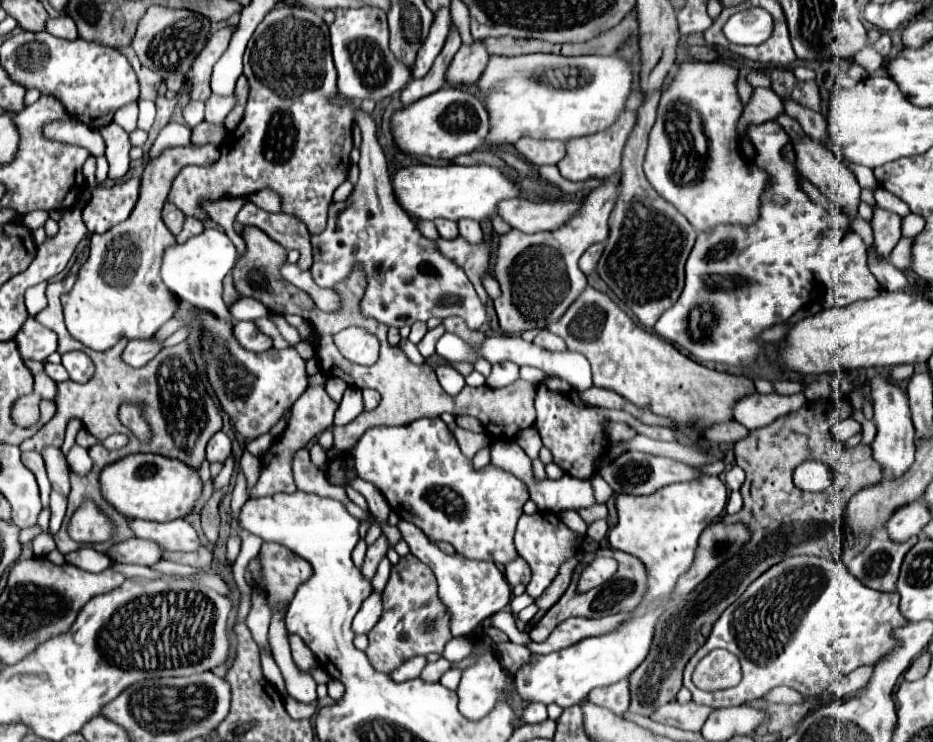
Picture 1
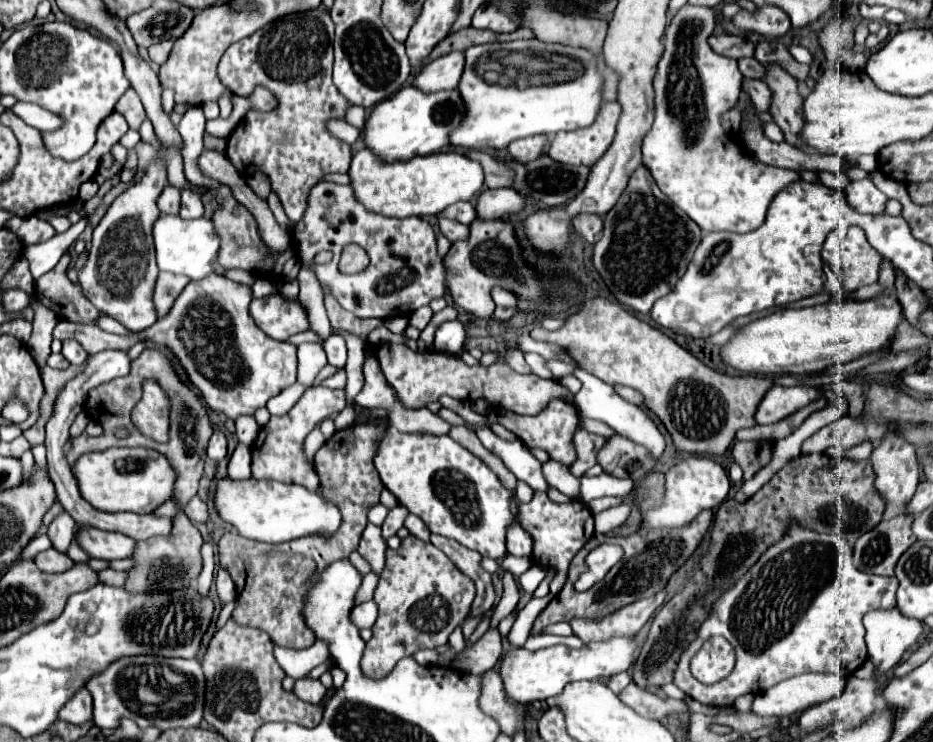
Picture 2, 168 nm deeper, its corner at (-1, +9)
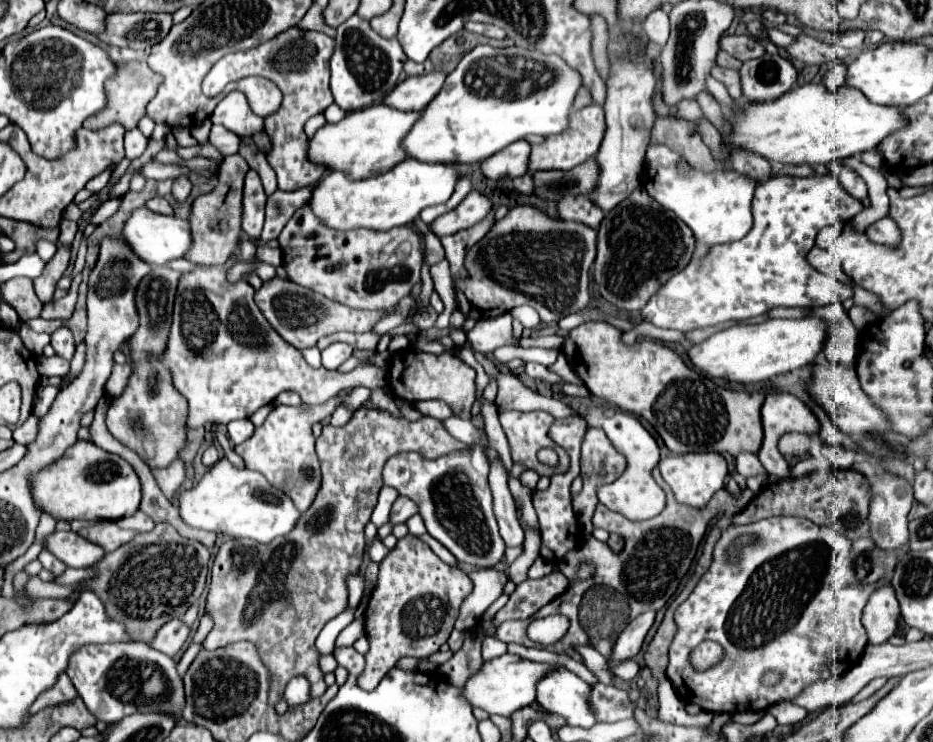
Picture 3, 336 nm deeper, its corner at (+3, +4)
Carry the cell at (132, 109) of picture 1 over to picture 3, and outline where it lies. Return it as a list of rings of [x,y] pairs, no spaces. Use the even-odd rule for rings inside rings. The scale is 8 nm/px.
[[[115,63],[115,77],[111,77],[111,81],[107,81],[107,105],[103,109],[103,113],[95,113],[95,117],[89,117],[87,123],[83,123],[83,127],[87,129],[103,129],[107,125],[119,123],[123,125],[127,131],[135,129],[139,119],[145,115],[145,107],[147,103],[155,97],[159,81],[163,81],[163,77],[159,77],[159,73],[151,71],[147,63]]]

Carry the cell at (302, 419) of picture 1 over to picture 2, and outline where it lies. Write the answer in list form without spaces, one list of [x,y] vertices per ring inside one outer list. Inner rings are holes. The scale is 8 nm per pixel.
[[[325,386],[309,388],[299,402],[285,414],[285,416],[273,416],[265,428],[261,428],[253,448],[253,478],[257,480],[279,480],[279,482],[293,482],[309,488],[315,492],[319,488],[319,478],[315,470],[307,464],[303,454],[303,440],[305,436],[323,420],[337,416],[345,408],[345,390],[331,390]]]

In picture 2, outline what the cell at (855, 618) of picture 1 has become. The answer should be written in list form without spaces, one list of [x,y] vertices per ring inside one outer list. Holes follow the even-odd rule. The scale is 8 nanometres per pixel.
[[[793,524],[793,526],[791,526],[791,532],[789,532],[781,542],[777,542],[775,546],[771,546],[771,548],[759,558],[759,562],[755,564],[755,568],[751,568],[731,590],[727,590],[727,592],[713,604],[713,610],[711,610],[709,618],[707,618],[707,620],[701,624],[701,628],[699,628],[697,640],[683,652],[673,682],[675,682],[683,692],[687,692],[693,700],[697,700],[697,702],[701,702],[701,704],[733,704],[735,698],[741,696],[741,694],[747,694],[747,692],[759,694],[759,692],[763,692],[763,690],[767,690],[767,688],[779,684],[781,680],[787,680],[787,678],[793,678],[793,676],[805,674],[805,672],[819,672],[819,674],[829,674],[829,672],[833,672],[833,674],[841,674],[843,678],[849,678],[849,676],[867,660],[863,616],[865,616],[869,610],[875,610],[875,608],[895,608],[895,606],[897,606],[897,604],[895,604],[895,592],[897,592],[897,588],[899,588],[895,576],[885,578],[885,576],[871,576],[871,574],[859,572],[859,570],[853,566],[853,562],[851,562],[851,552],[853,552],[853,550],[851,550],[849,542],[847,542],[845,538],[841,538],[841,536],[835,536],[835,534],[817,534],[817,532],[811,532],[811,530],[805,530],[805,528]],[[715,634],[727,638],[727,640],[735,646],[735,650],[737,650],[737,664],[735,664],[735,670],[733,670],[727,678],[723,678],[723,680],[717,682],[717,684],[707,686],[707,684],[701,684],[697,678],[693,678],[693,674],[689,672],[689,662],[691,662],[691,658],[695,656],[695,652],[703,646],[703,642],[705,642],[707,638],[715,636]]]

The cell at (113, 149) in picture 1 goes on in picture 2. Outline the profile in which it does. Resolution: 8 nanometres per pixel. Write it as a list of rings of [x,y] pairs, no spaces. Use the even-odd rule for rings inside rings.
[[[115,160],[111,168],[101,168],[101,170],[97,170],[97,174],[95,174],[95,180],[97,180],[97,184],[105,184],[107,180],[115,178],[115,176],[117,176],[121,170],[123,170],[123,164],[121,164],[119,160]]]

